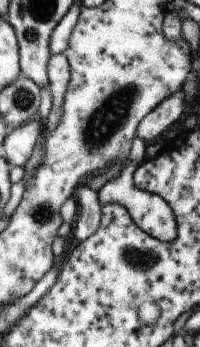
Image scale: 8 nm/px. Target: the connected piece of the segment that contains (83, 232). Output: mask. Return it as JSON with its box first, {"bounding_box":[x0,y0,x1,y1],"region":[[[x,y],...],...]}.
{"bounding_box":[71,188,101,242],"region":[[[77,188],[73,192],[77,204],[79,204],[79,216],[77,220],[73,222],[73,228],[71,228],[71,234],[83,242],[87,240],[97,228],[99,228],[99,222],[101,222],[101,202],[99,202],[99,194],[95,190],[89,190],[89,188]]]}

